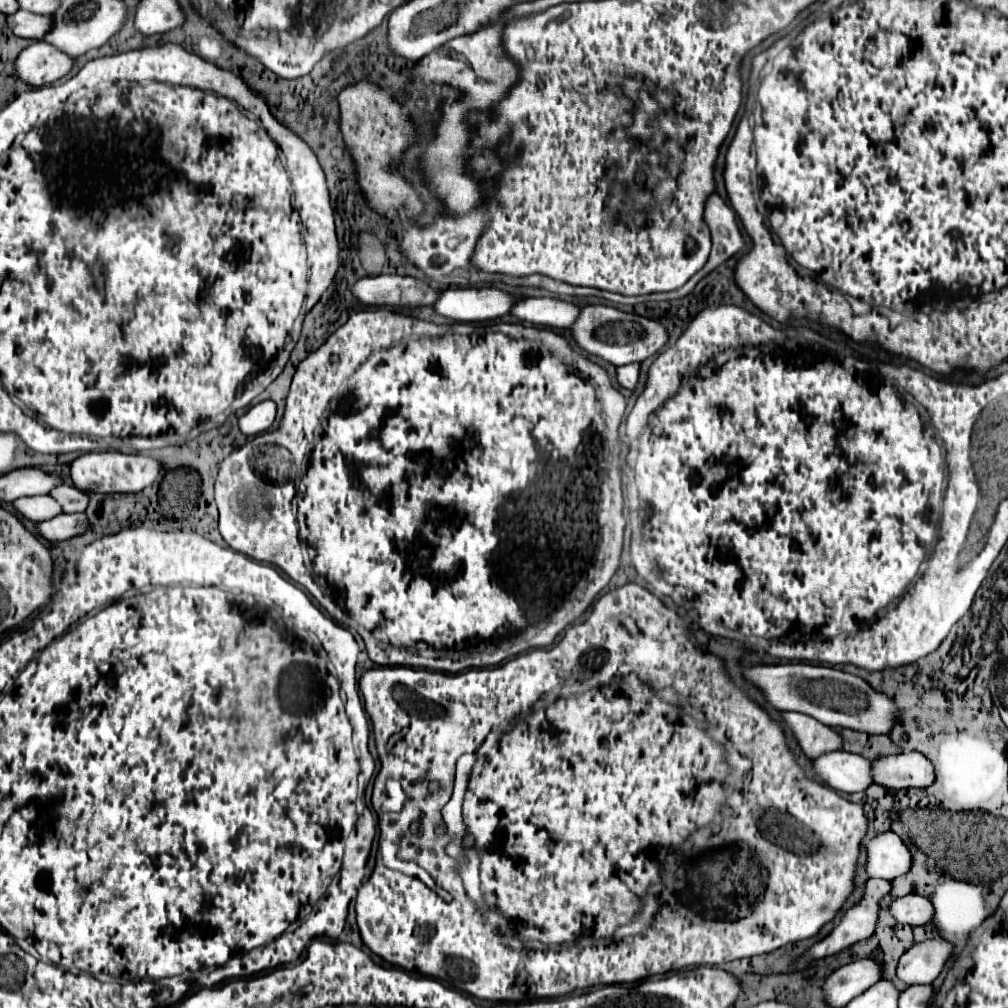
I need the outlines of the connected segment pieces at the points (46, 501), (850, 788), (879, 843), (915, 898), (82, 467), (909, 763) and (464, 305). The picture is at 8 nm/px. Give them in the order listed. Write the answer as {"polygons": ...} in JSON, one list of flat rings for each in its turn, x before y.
{"polygons":[[[28,496,28,498,18,498,12,502,14,510,24,516,26,520,32,522,42,522,58,516,62,510,58,508,58,502,52,500,50,496]],[[844,750,826,752,812,760,816,776,838,792,862,792,872,784,870,780,870,760,850,754]],[[892,830,868,840,866,852,866,874,870,878,894,880,910,870,910,852]],[[918,894,894,898,888,910,894,920,898,920,900,924,910,924,910,926,924,926,934,916,932,904,924,896,918,896]],[[90,452,90,454,82,454,70,464,70,476,74,486,84,492,102,492,102,494,140,492,162,476,162,466,154,458,146,458,138,454,134,456,120,452]],[[900,752,896,756,880,756,872,760,872,780,888,790,902,790,902,788,926,788,934,782,934,768,920,752]],[[446,288,432,308,454,322,484,322,504,316,520,298,496,288]]]}

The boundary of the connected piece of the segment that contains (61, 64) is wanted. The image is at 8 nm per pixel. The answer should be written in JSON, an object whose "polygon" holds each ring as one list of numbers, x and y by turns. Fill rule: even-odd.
{"polygon":[[34,42,32,46,24,48,18,58,14,60,16,76,24,80,26,84,38,88,56,82,64,74,70,72,74,58,62,56,56,48,50,48,50,44]]}

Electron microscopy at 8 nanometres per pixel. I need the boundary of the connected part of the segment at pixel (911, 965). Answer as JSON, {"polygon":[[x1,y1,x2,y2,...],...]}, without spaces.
{"polygon":[[940,938,918,942,910,948,910,952,904,952,896,976,912,986,912,984,932,984,932,980,940,974,944,962,948,960,952,952,952,946]]}

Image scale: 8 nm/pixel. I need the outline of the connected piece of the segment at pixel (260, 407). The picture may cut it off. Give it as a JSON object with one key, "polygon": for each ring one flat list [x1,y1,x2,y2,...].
{"polygon":[[264,400,256,406,252,406,244,416,240,416,238,426,242,434,246,436,256,436,266,432,276,418,276,404,272,400]]}

